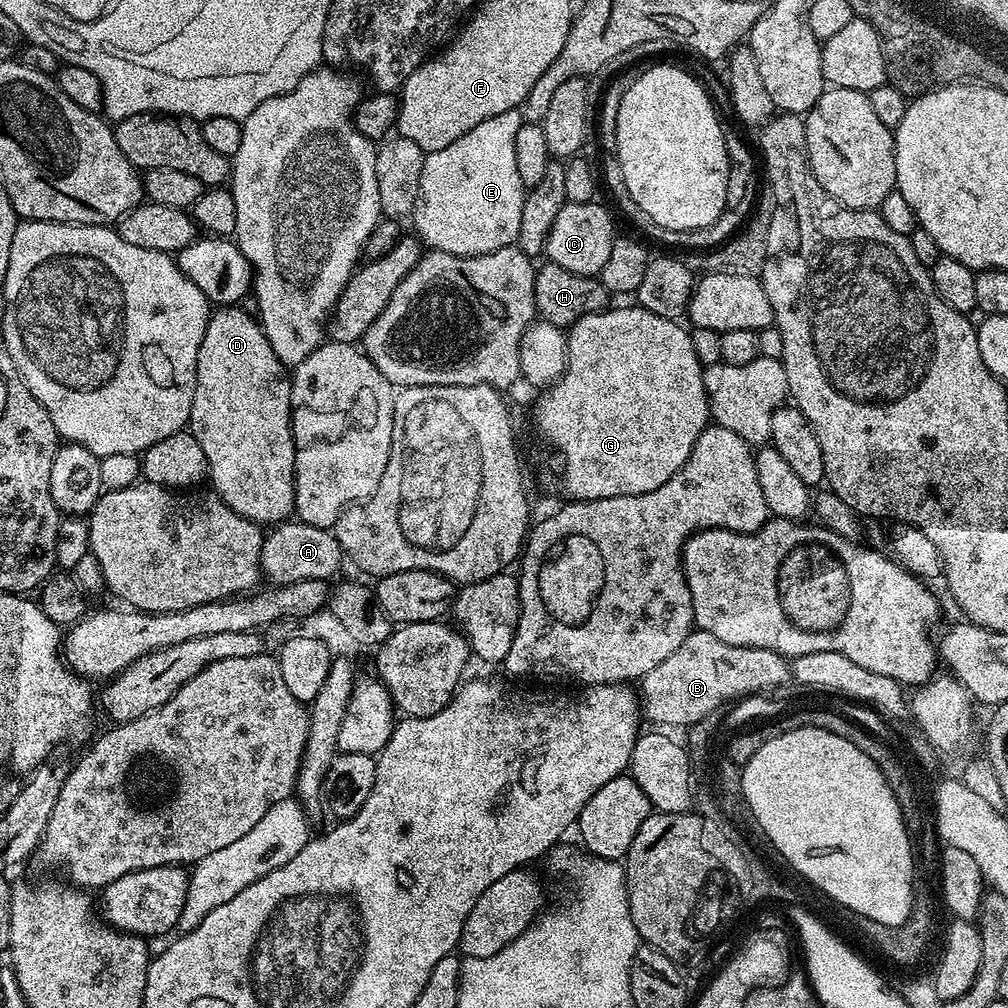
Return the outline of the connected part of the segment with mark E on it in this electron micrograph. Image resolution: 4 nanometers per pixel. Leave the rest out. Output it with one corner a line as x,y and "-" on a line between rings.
520,108
506,110
506,114
494,114
494,118
478,122
478,126
462,134
458,142
450,142
450,146
442,146
442,150
425,155
416,208
410,223
416,227
415,235
429,249
455,256
481,256
515,245
518,226
522,223
522,202
526,191
522,178
518,178
518,162
514,158
514,138
521,123

